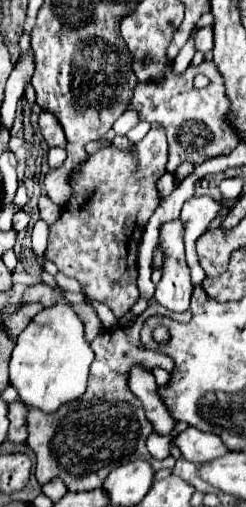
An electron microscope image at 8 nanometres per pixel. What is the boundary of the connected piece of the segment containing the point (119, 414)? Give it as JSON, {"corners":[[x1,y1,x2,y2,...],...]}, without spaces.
{"corners":[[142,313,134,323,104,331,90,343,96,357,90,367,90,379,84,397,62,405,62,409,54,413,44,413,42,409,28,411,26,443,36,453,36,479,40,485,52,477,62,477,68,485,68,491,96,489,104,485,104,479,112,469,130,459,146,459,156,471,174,467,174,457,158,461,146,449,146,439,154,433,154,427,144,413,142,401,128,387,132,365,144,365,148,371,154,367,162,367,168,373,174,371,174,361,168,355,144,351,138,347,144,319,146,315]]}

